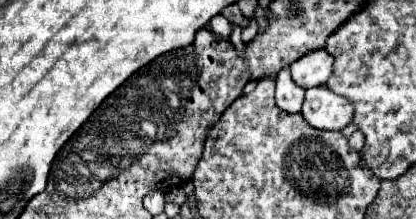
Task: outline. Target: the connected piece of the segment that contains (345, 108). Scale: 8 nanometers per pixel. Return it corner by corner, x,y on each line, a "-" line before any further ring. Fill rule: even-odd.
318,86
306,90
302,114
306,122
318,130
342,130
350,124
354,108
344,96

